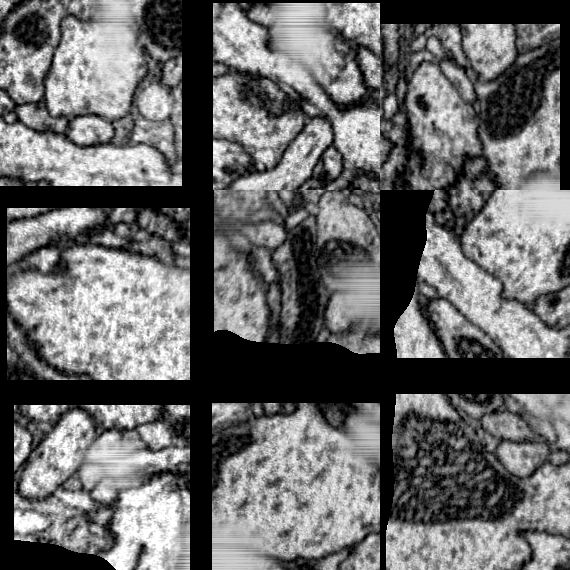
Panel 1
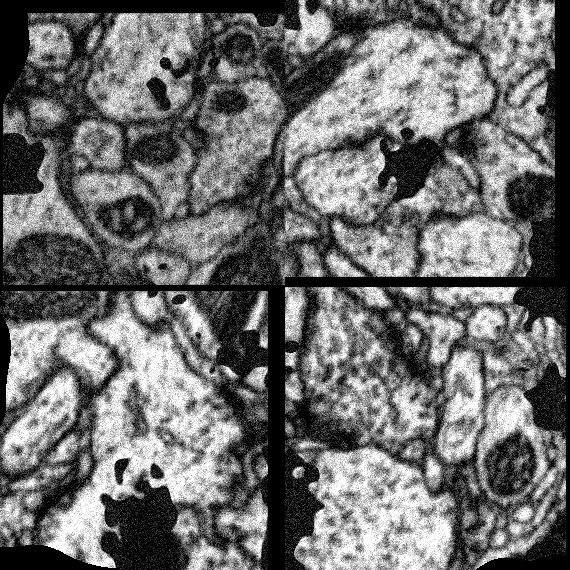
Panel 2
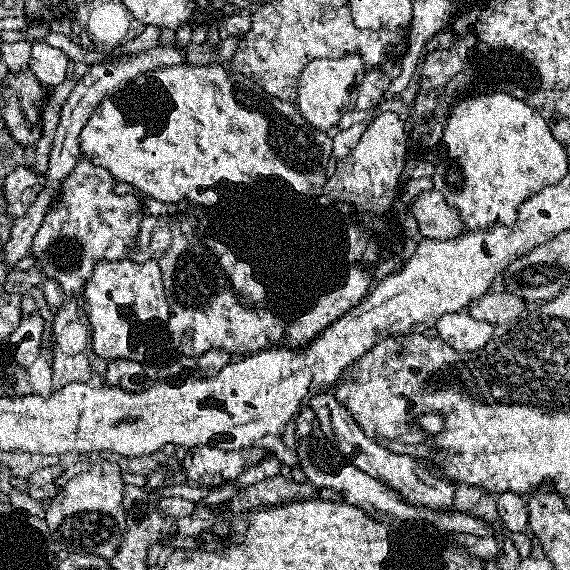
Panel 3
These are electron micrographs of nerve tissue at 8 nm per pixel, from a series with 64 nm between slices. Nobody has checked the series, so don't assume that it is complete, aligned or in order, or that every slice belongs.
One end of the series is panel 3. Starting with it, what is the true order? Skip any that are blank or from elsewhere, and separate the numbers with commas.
3, 1, 2

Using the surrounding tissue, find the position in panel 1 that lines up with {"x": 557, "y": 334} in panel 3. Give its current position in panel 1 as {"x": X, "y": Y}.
{"x": 442, "y": 442}

